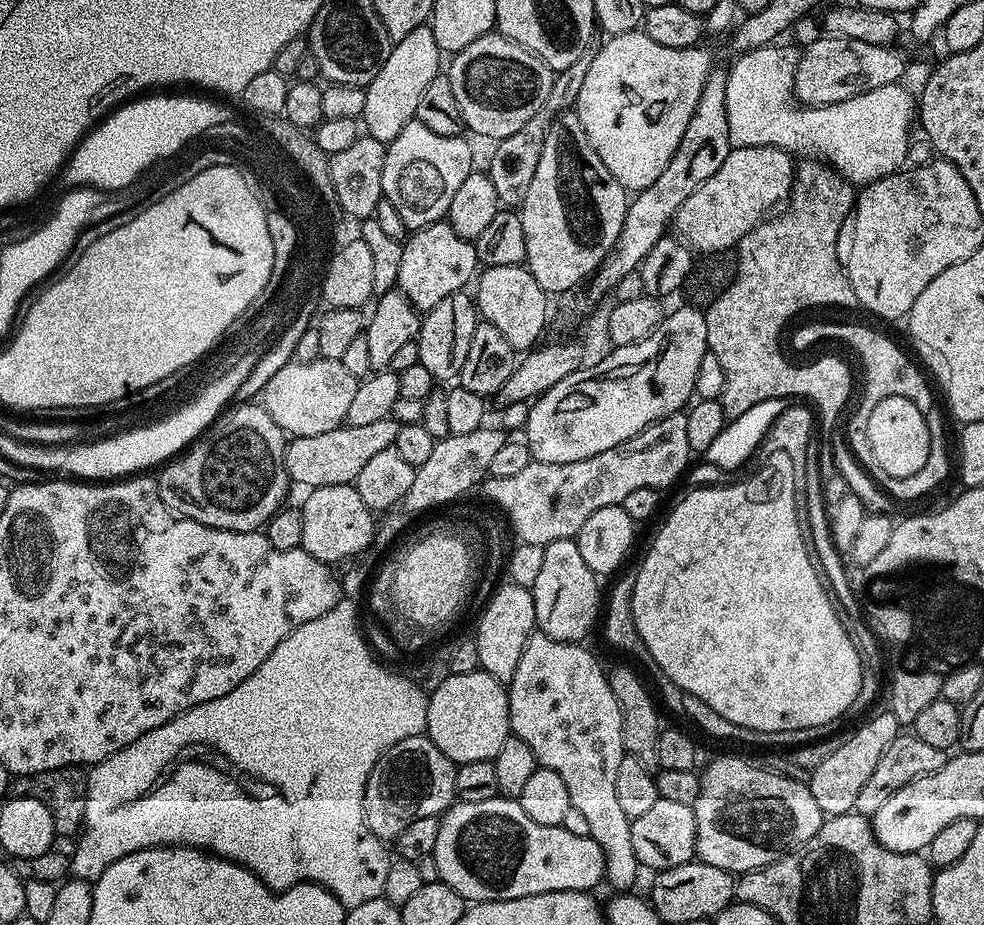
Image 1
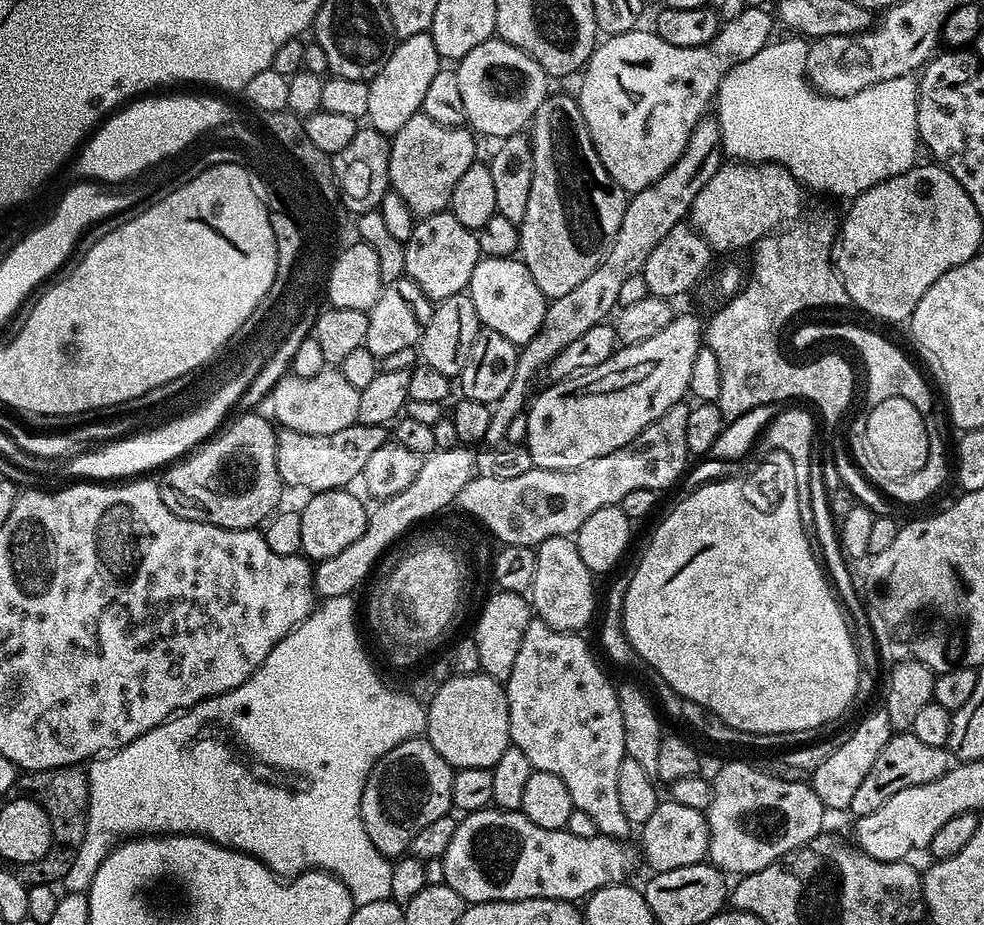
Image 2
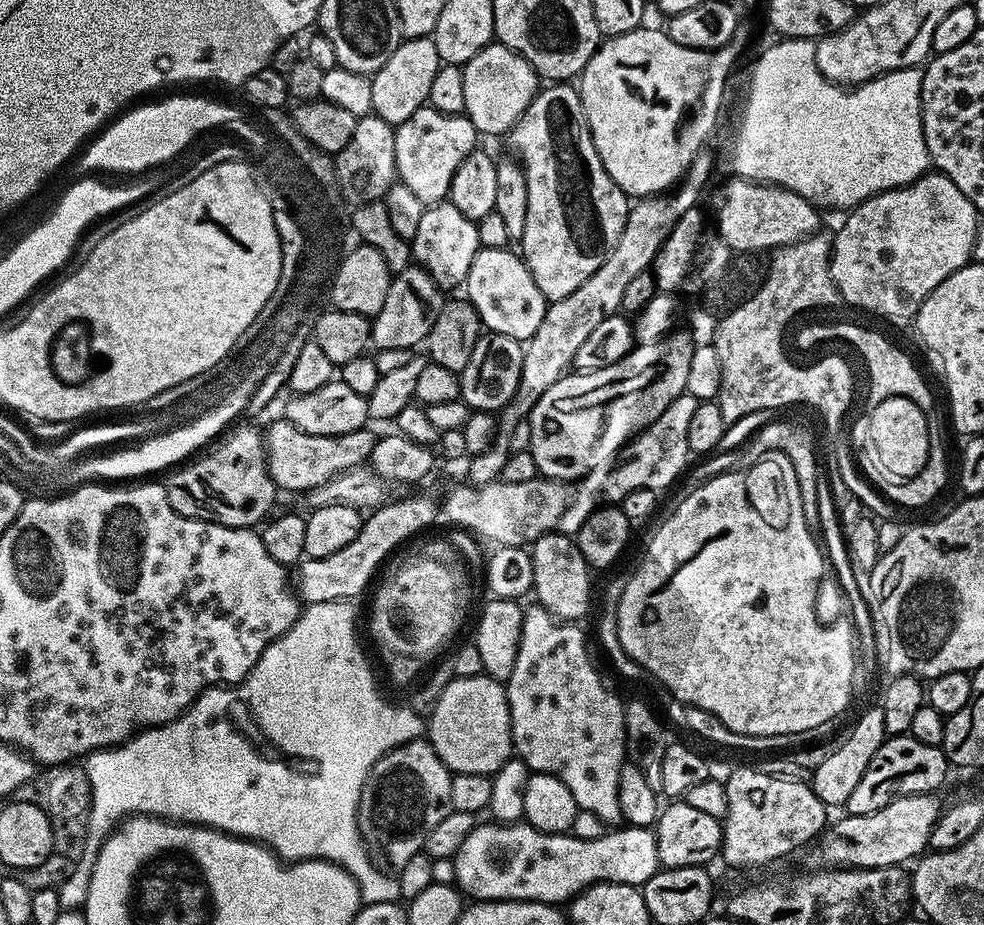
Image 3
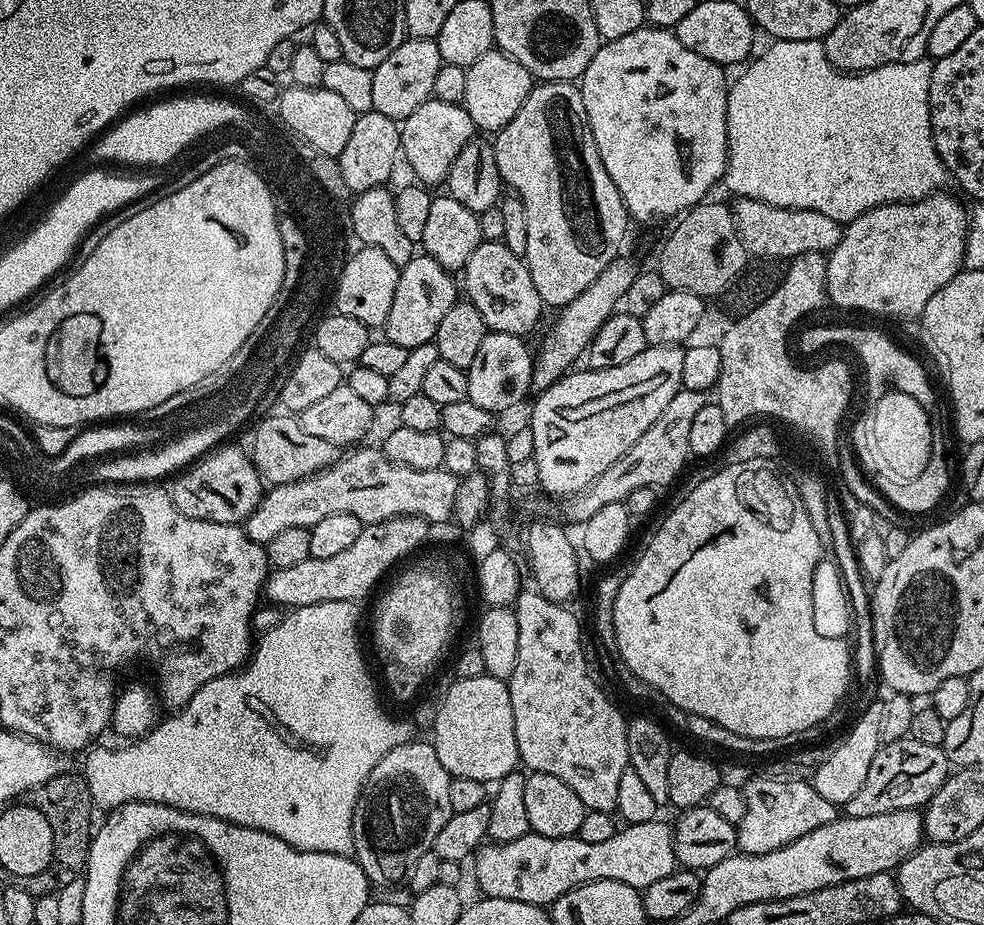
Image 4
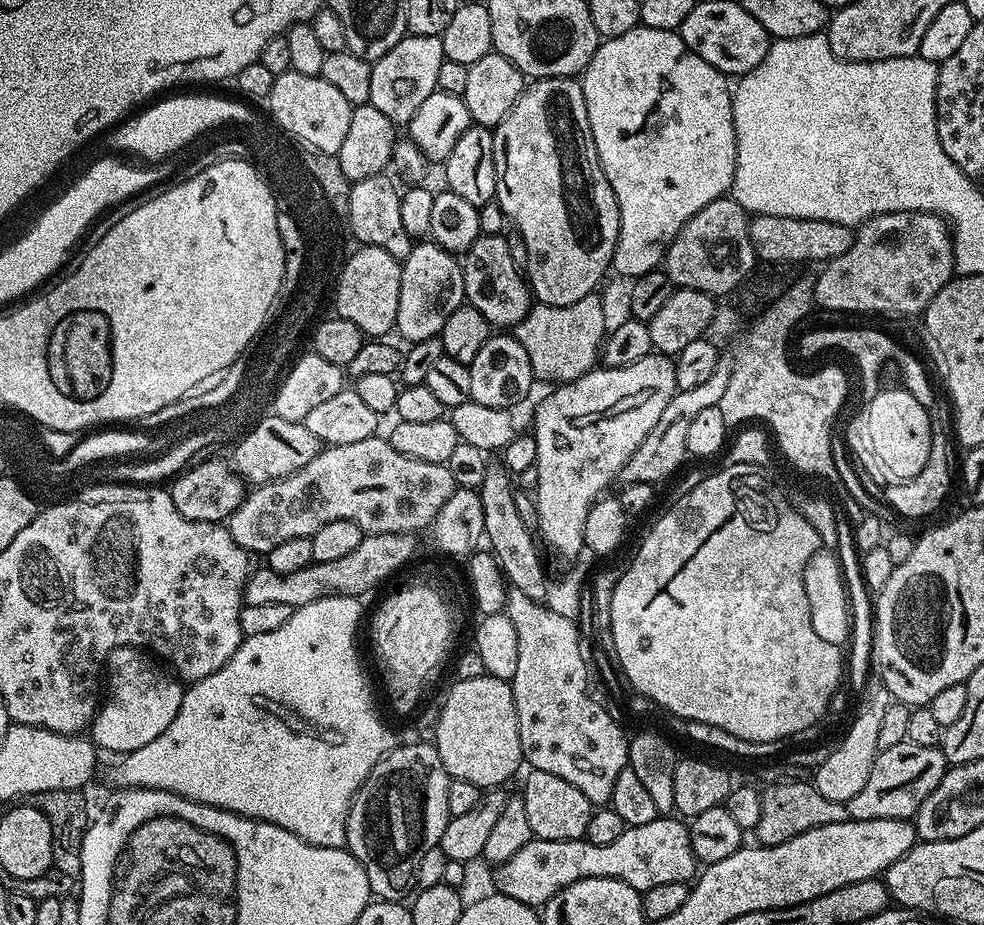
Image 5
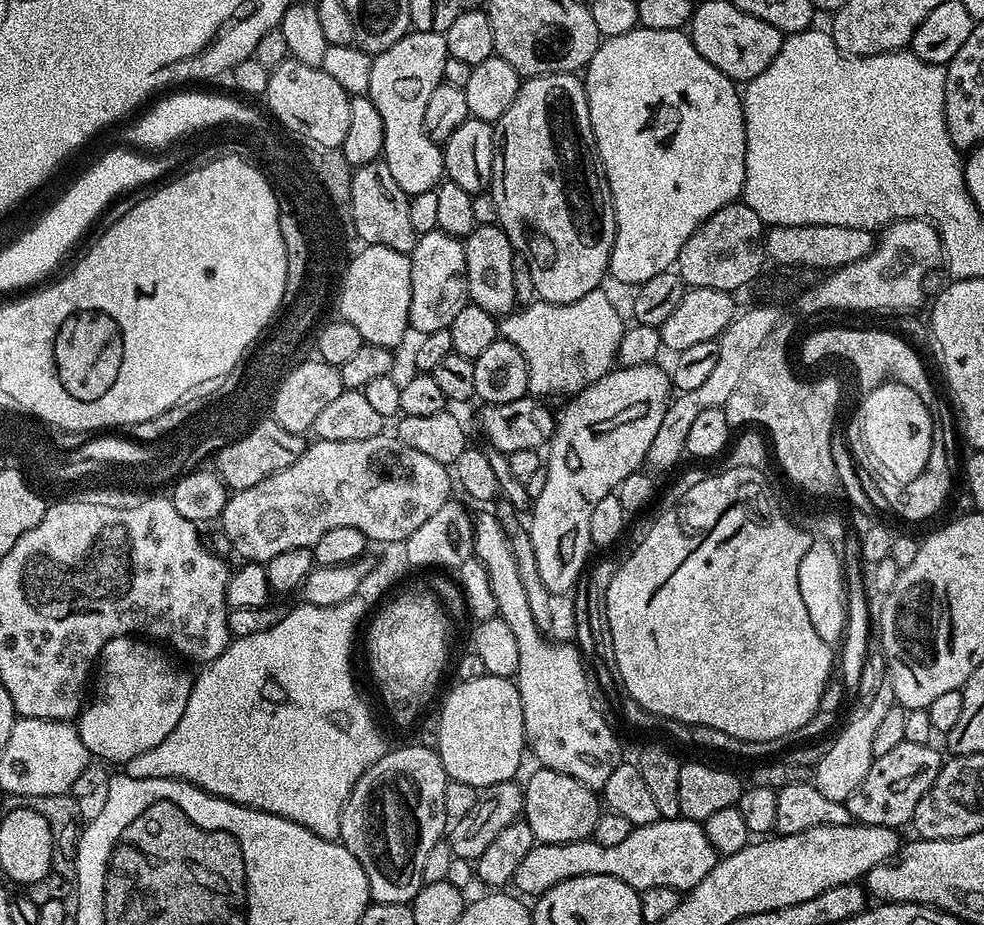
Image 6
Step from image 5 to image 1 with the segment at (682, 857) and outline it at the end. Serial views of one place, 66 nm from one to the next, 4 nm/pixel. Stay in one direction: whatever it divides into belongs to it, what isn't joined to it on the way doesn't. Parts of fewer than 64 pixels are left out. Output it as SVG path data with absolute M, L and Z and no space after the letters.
M501 795L486 798L486 802L453 803L440 816L438 842L430 860L436 863L439 883L450 886L466 902L513 900L562 890L592 892L604 880L604 855L592 836L570 834L562 826L542 826L534 818L526 818L519 799Z

